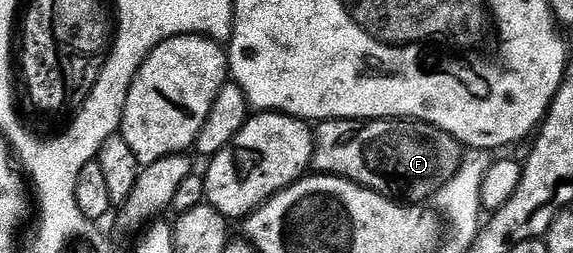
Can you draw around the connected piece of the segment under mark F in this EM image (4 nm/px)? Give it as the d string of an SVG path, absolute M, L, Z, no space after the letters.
M327 119L316 124L313 131L314 172L323 175L337 175L340 179L350 179L361 187L377 191L380 195L401 197L405 194L409 201L421 201L434 196L442 186L461 167L463 144L438 127L416 121L394 121L391 119Z

